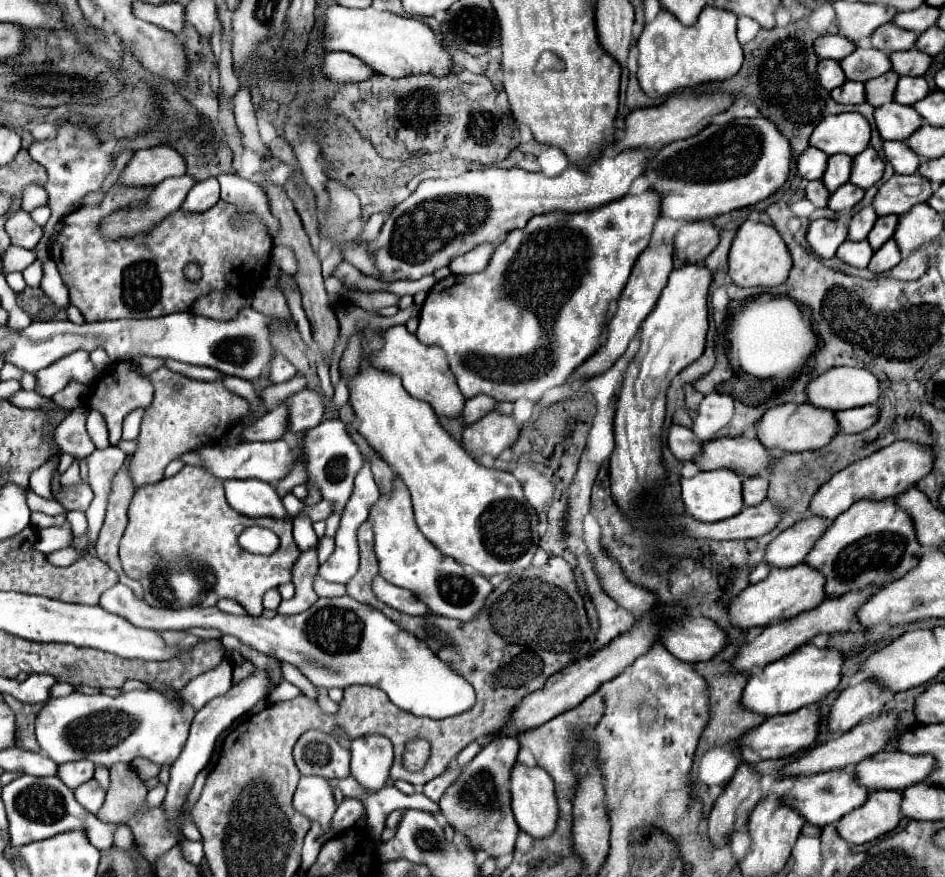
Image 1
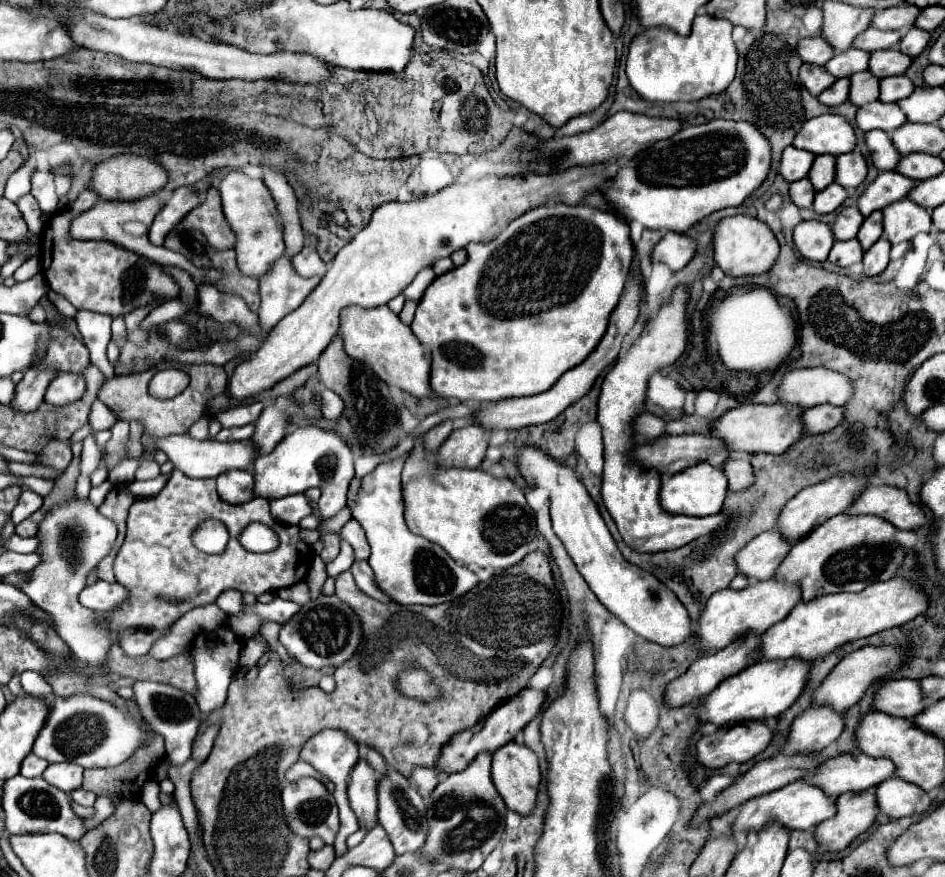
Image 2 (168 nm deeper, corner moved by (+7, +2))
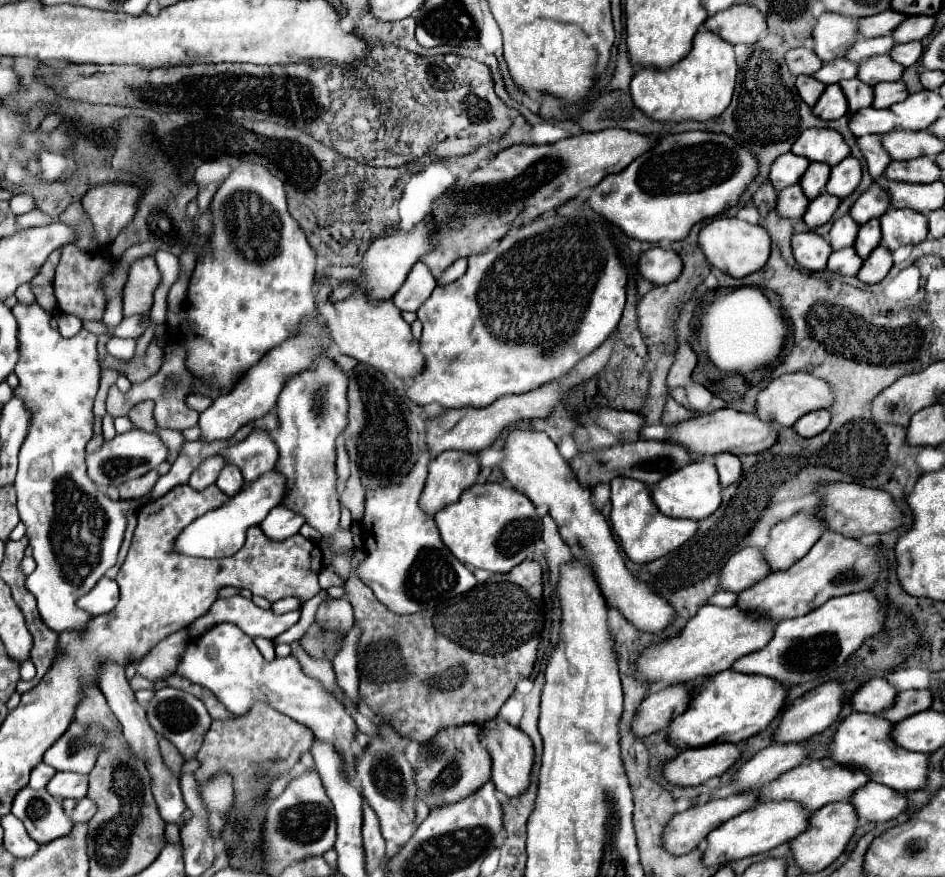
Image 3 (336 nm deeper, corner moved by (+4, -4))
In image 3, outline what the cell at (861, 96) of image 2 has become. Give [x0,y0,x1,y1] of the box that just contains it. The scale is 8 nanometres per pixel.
[839,77,873,113]

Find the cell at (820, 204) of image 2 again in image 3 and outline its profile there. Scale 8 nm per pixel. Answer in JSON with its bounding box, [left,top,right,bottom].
[803,193,839,229]

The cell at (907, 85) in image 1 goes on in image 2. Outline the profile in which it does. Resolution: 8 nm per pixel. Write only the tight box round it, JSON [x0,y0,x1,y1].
[880,75,914,103]

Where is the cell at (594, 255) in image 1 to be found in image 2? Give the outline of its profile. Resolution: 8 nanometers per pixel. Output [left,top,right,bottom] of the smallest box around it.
[412,205,634,403]

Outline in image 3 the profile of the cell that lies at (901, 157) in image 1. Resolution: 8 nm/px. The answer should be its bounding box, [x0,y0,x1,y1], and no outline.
[857,135,891,181]

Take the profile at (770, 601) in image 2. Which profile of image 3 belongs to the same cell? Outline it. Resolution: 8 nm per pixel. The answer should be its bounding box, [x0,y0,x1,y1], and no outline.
[635,605,775,685]

